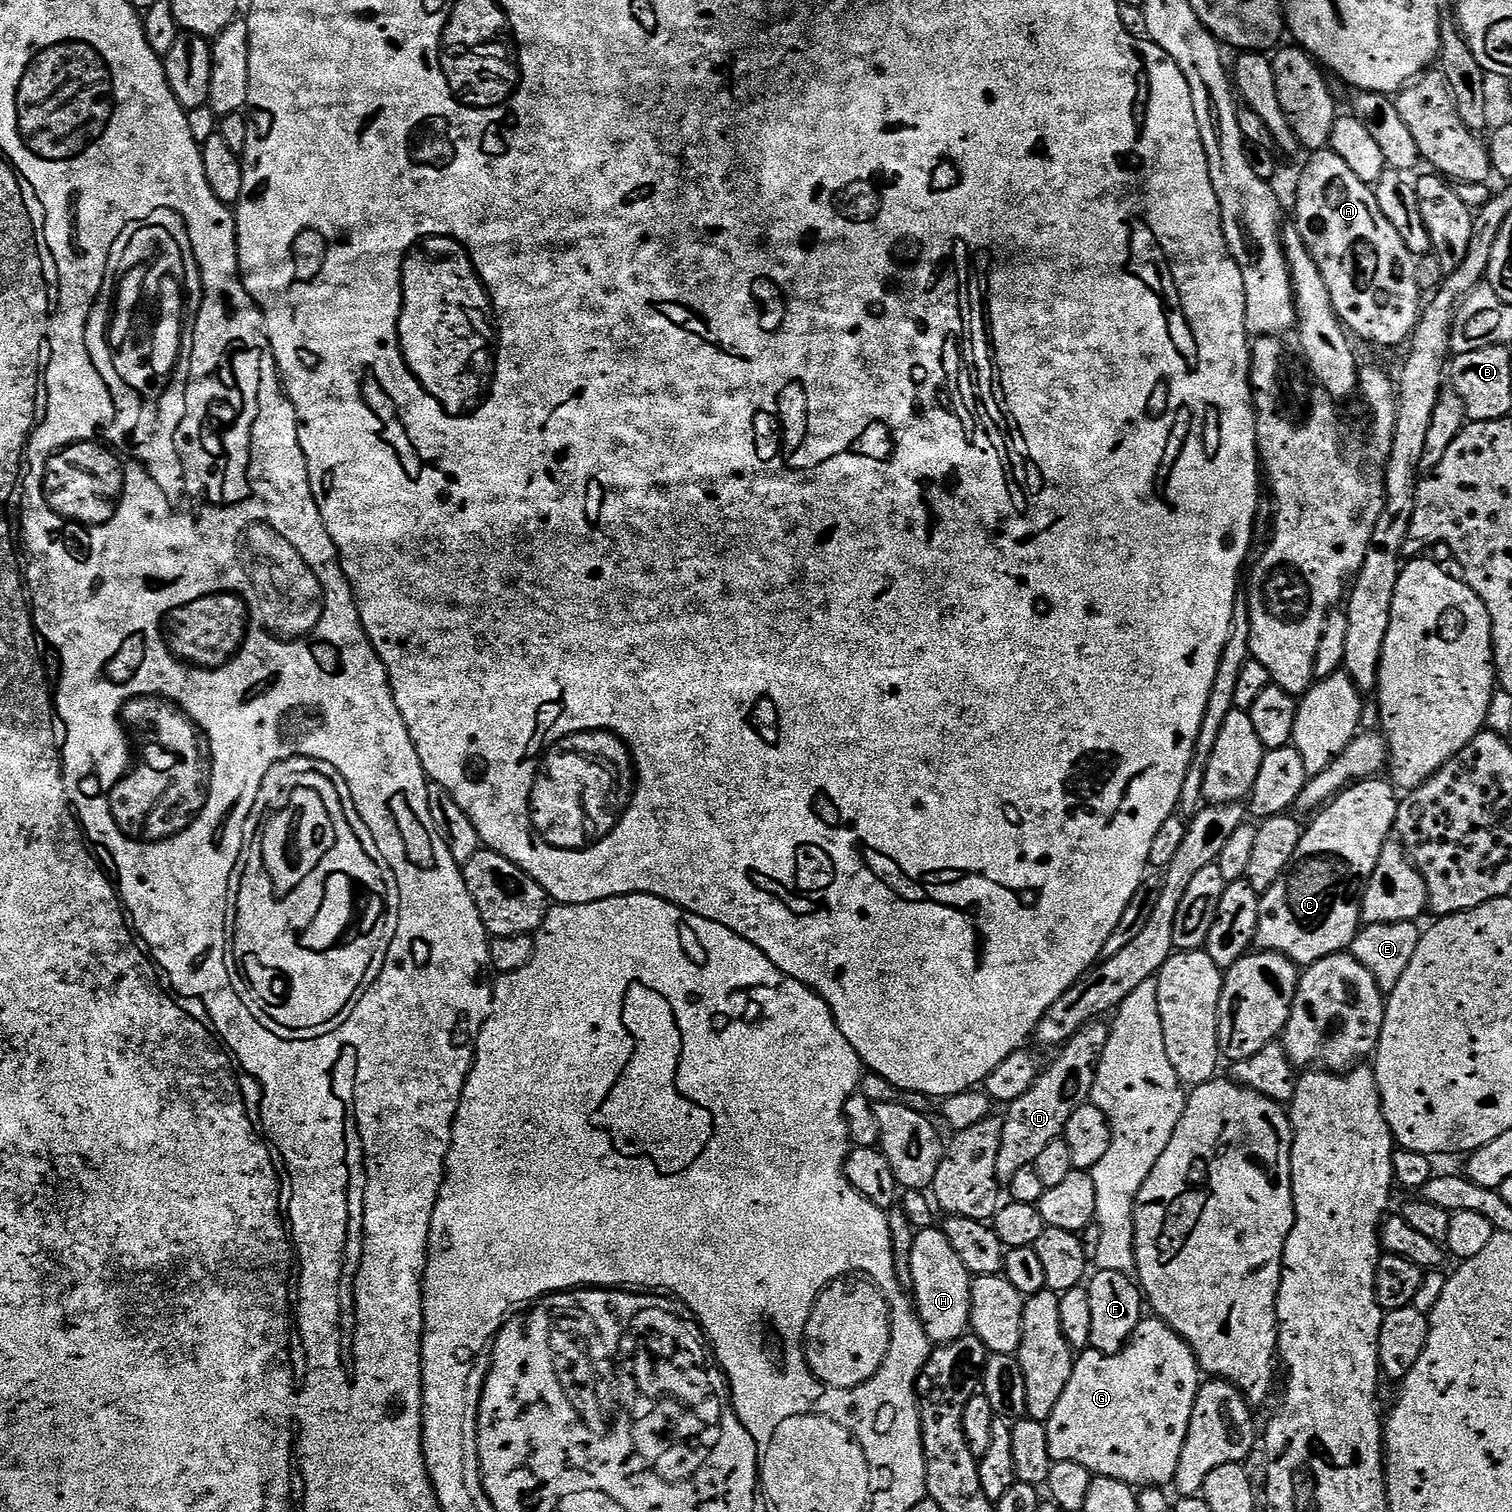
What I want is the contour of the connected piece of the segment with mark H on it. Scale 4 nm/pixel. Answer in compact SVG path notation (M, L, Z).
M939 1227L921 1228L912 1236L911 1295L914 1297L916 1312L922 1326L933 1345L939 1346L954 1342L969 1331L970 1294L972 1293L972 1273L962 1266L962 1258L954 1250L948 1235Z

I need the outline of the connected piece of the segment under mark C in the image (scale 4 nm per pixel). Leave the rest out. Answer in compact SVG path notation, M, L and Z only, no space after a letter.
M1373 778L1357 780L1315 813L1316 821L1301 831L1291 866L1282 878L1278 878L1278 882L1274 882L1274 886L1270 886L1270 890L1261 895L1255 942L1257 949L1277 952L1297 966L1317 964L1322 958L1351 949L1356 933L1362 927L1360 897L1364 895L1370 874L1374 874L1374 866L1378 866L1382 846L1393 835L1397 803L1397 789L1387 779Z

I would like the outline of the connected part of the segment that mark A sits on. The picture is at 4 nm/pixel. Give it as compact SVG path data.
M1316 150L1309 156L1312 157L1305 162L1304 169L1300 172L1300 181L1296 184L1294 226L1302 234L1302 242L1306 242L1322 278L1326 278L1326 290L1330 290L1332 308L1340 315L1340 323L1344 325L1345 329L1353 337L1361 336L1362 339L1369 340L1370 343L1377 344L1380 348L1396 348L1403 340L1405 343L1411 337L1416 323L1420 321L1422 299L1420 300L1420 280L1416 277L1417 257L1413 256L1410 250L1406 250L1406 242L1402 242L1402 238L1398 238L1398 230L1394 230L1394 226L1390 226L1390 222L1386 222L1386 214L1382 214L1382 206L1378 206L1375 191L1369 185L1364 184L1362 178L1358 178L1358 174L1354 174L1354 170L1350 170L1350 166L1346 166L1346 162L1342 162L1342 158L1338 158L1338 154L1334 154L1330 150Z

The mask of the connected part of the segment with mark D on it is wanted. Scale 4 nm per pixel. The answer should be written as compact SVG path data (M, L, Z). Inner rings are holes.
M1104 1022L1085 1024L1055 1053L1056 1061L1041 1071L1030 1090L1010 1104L1008 1116L1003 1117L1004 1129L998 1150L998 1178L1001 1185L1011 1185L1018 1170L1033 1167L1038 1154L1042 1154L1050 1142L1063 1137L1070 1114L1089 1103L1096 1068L1100 1064L1100 1053L1106 1046L1109 1031L1109 1025Z

